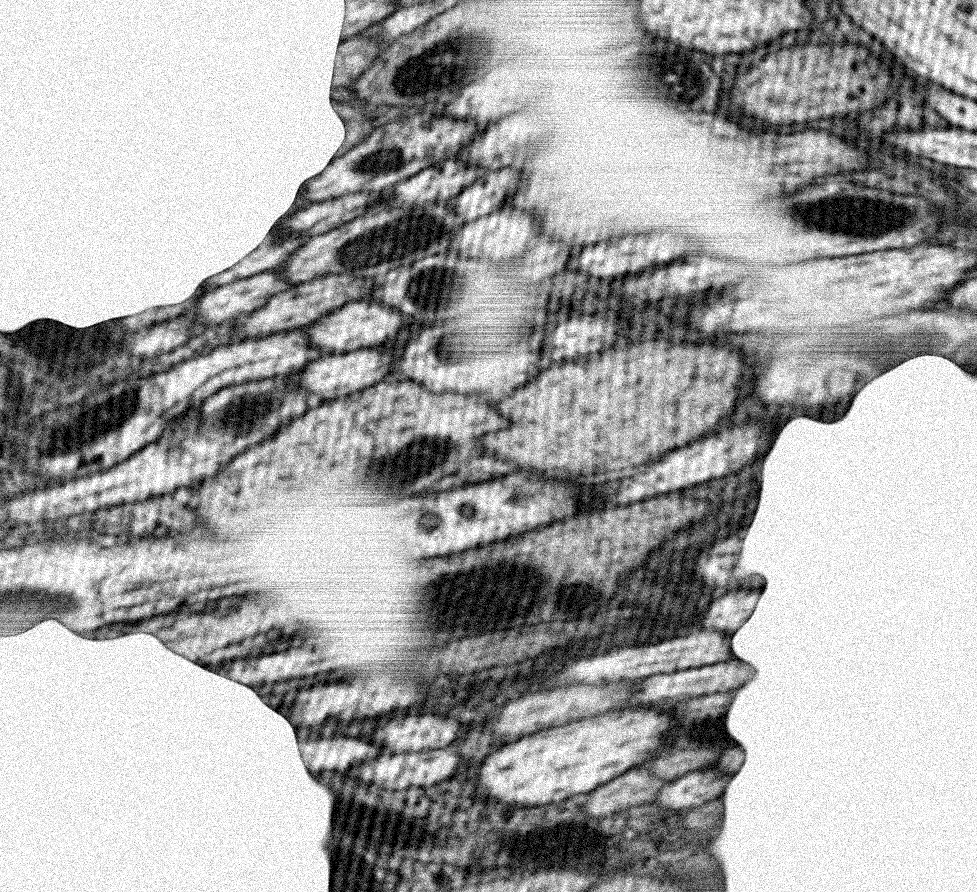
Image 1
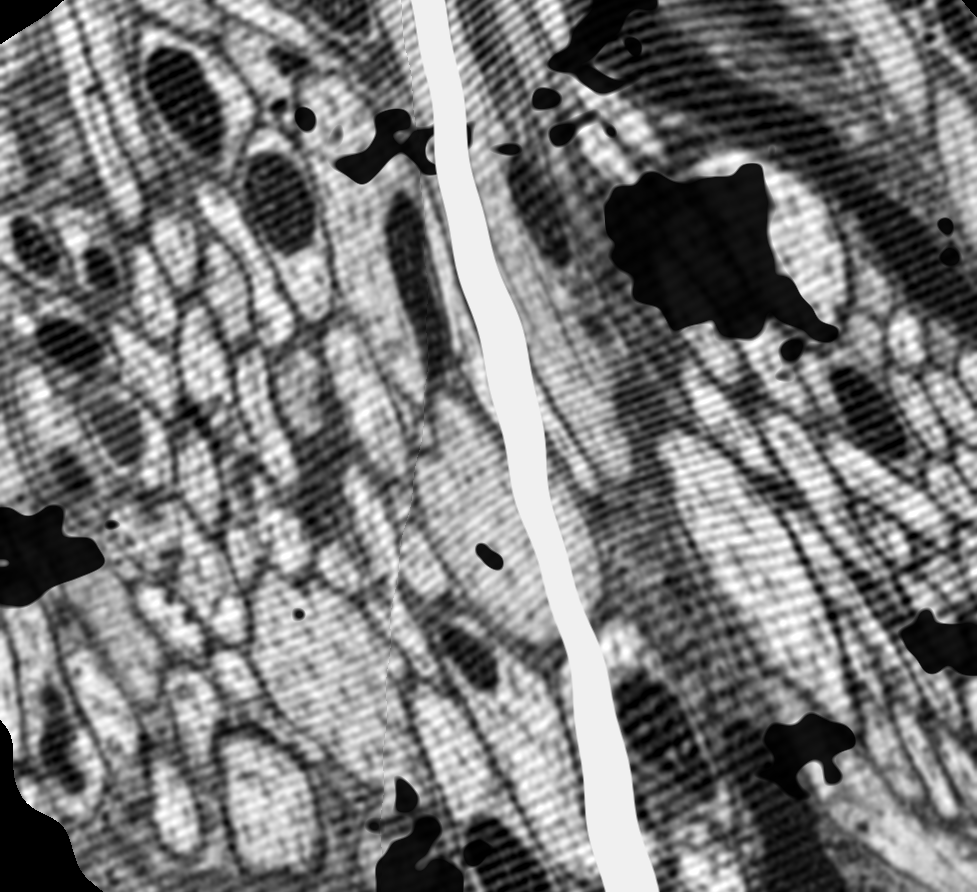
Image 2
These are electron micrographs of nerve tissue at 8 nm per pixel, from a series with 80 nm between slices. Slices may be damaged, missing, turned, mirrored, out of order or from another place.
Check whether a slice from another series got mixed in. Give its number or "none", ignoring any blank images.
none

